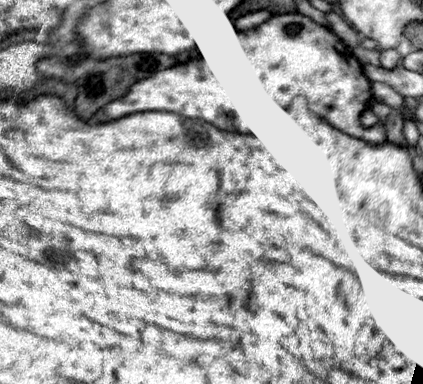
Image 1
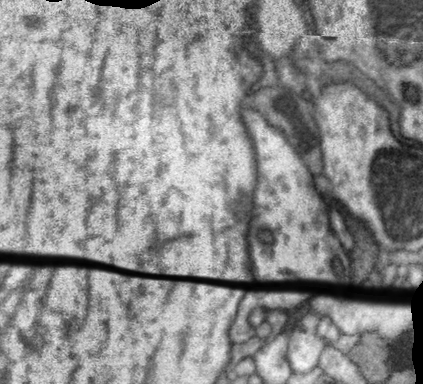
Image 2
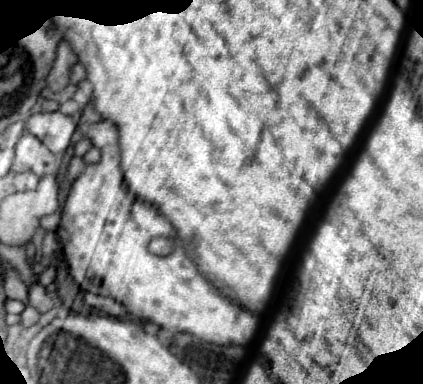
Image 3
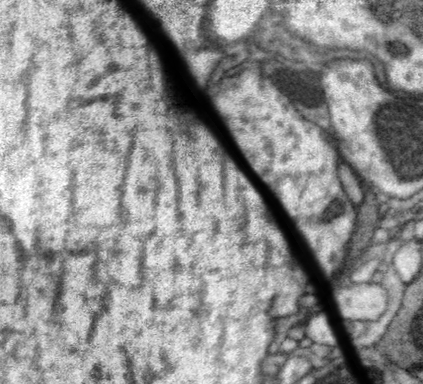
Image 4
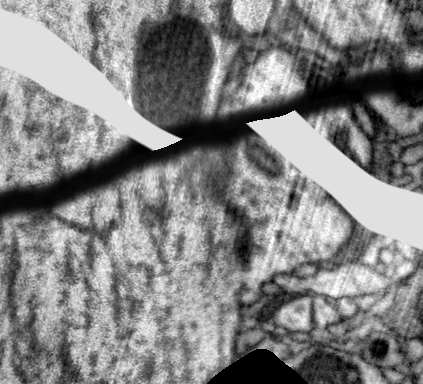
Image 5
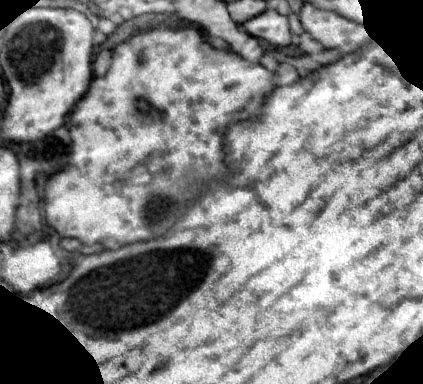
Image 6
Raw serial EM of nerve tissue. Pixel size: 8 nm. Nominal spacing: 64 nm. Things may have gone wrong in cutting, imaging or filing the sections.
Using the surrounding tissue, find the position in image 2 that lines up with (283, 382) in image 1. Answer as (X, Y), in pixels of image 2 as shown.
(18, 315)

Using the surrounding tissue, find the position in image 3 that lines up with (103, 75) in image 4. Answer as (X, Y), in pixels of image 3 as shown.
(340, 208)

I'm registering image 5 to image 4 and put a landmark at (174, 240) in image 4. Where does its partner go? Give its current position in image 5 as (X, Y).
(143, 236)

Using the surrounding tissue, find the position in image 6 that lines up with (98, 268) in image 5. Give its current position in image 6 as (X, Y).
(337, 210)

